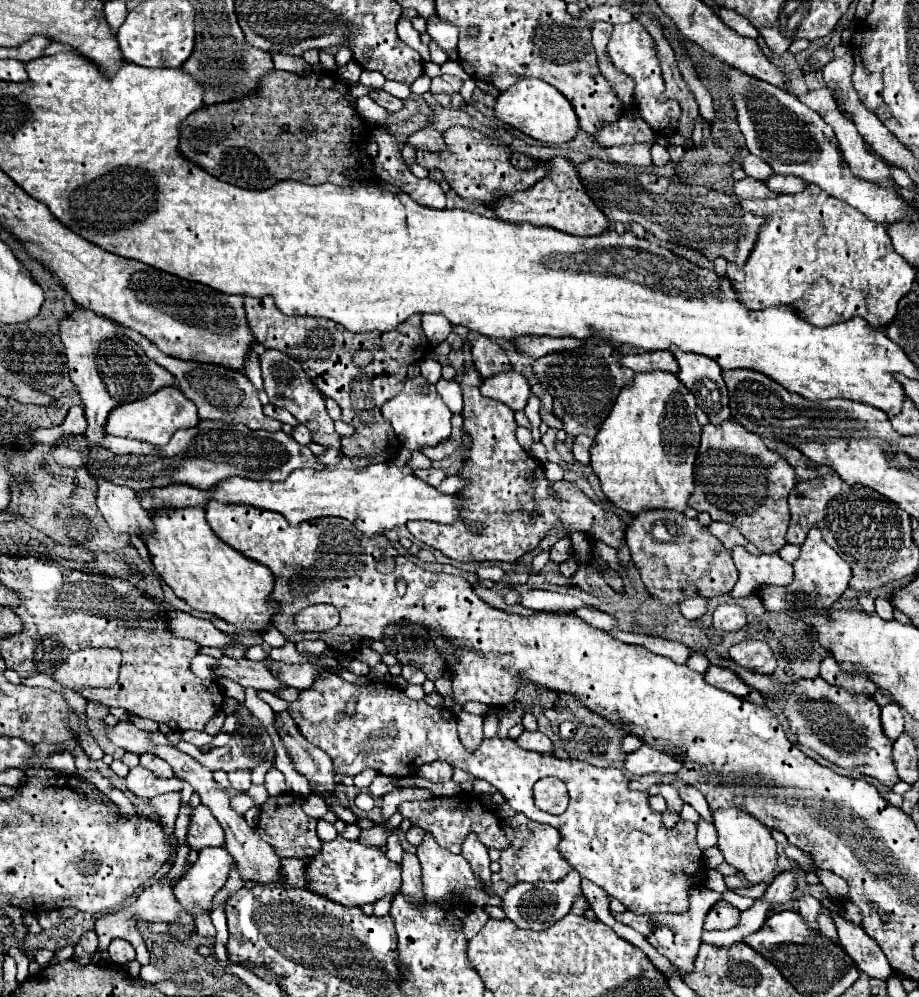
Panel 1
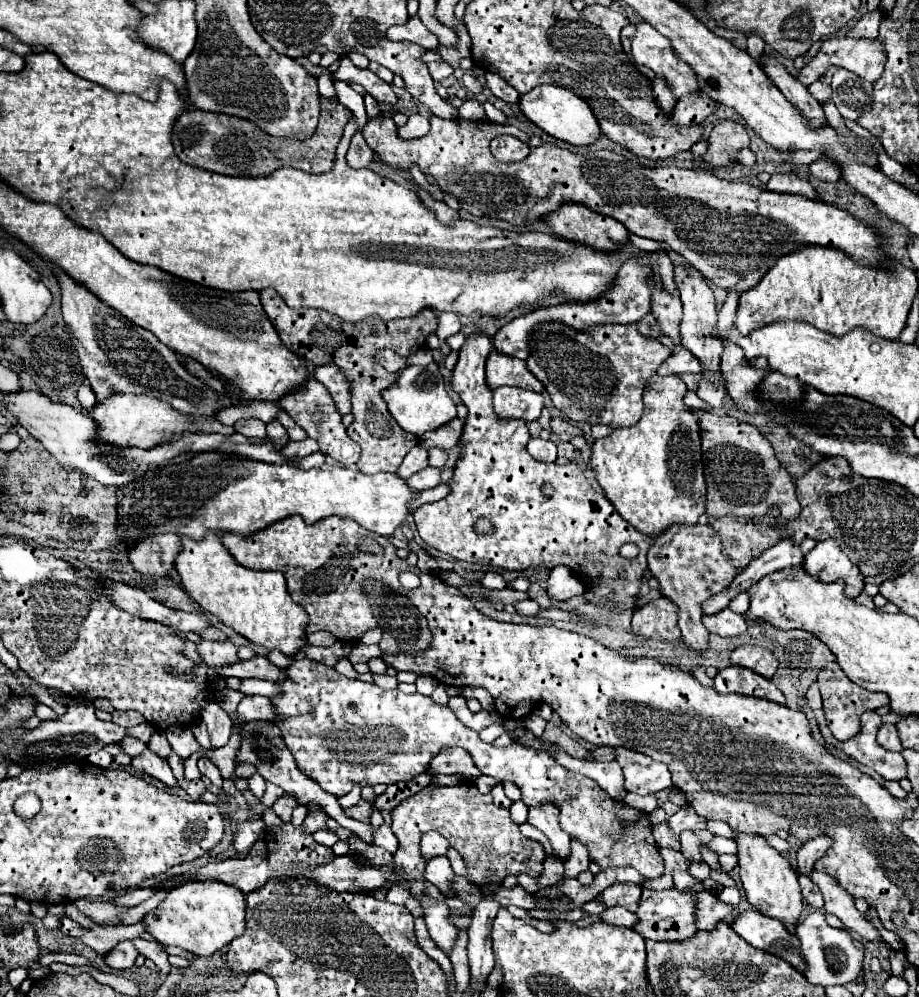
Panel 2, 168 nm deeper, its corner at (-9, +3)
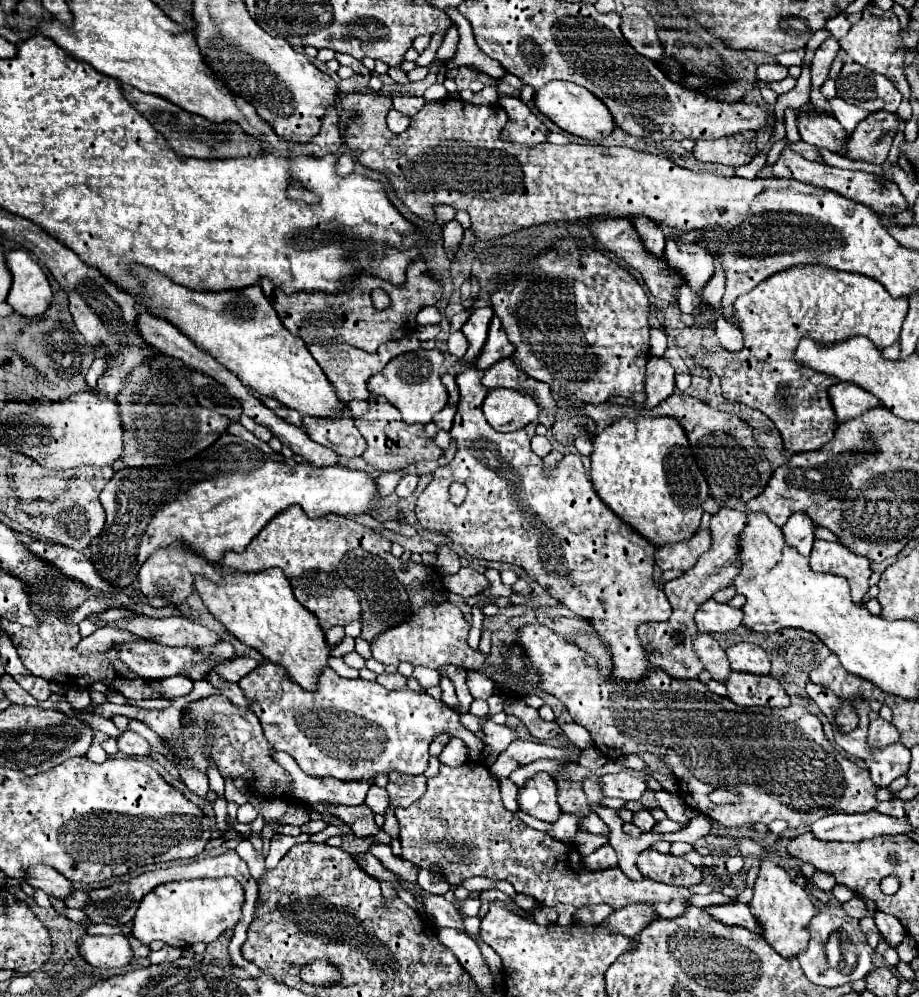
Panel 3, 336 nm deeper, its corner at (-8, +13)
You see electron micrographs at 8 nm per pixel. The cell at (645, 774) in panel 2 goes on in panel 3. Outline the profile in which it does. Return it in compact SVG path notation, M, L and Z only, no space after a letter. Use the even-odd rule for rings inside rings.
M622 770L618 774L606 774L598 780L600 790L604 796L622 798L622 800L638 800L646 792L644 776L650 776L648 772L636 772L636 770Z

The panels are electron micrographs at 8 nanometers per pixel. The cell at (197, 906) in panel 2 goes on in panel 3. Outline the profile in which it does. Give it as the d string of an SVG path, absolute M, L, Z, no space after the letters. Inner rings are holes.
M200 878L156 886L148 892L132 920L132 934L142 944L162 940L170 946L192 946L196 942L214 942L224 930L234 928L242 916L244 890L234 878Z

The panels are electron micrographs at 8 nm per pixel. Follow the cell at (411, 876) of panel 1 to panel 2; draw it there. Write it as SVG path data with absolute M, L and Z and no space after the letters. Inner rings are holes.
M419 894L417 900L421 902L423 908L423 920L427 924L429 936L433 936L433 940L437 940L437 946L449 954L451 946L457 938L457 928L449 922L451 920L451 908L443 902L443 900L435 900L433 896L427 894Z

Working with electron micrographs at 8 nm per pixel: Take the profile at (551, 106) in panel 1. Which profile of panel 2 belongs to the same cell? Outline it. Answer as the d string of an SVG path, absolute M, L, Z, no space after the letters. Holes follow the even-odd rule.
M541 84L535 86L533 90L529 90L527 94L521 94L519 98L519 108L521 112L535 124L539 126L543 132L547 132L553 138L559 138L567 144L573 146L589 146L593 144L599 136L599 124L591 112L591 108L587 106L585 100L581 100L579 96L575 96L571 90L565 90L561 86L553 86L553 84Z

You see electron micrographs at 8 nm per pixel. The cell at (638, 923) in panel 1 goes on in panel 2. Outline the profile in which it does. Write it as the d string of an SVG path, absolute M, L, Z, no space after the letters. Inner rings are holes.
M613 906L613 908L607 908L607 910L601 914L601 920L603 920L603 922L609 922L609 924L613 924L613 926L633 928L633 924L637 924L637 914L635 914L635 912L629 912L629 910L623 908L623 906Z

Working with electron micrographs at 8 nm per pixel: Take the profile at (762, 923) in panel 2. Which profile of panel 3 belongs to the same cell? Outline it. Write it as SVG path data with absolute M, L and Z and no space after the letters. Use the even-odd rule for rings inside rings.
M728 902L728 904L718 904L718 906L708 906L704 908L714 920L724 922L728 926L742 926L748 928L756 934L760 934L760 926L756 922L756 918L752 916L748 904L740 904L740 902Z

